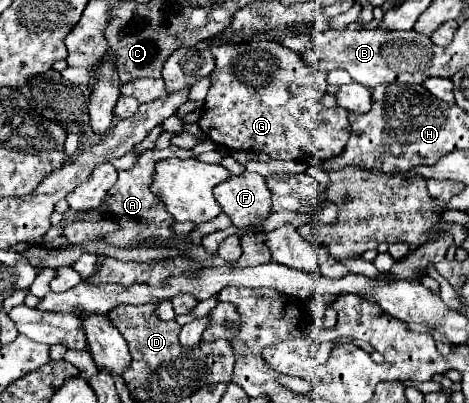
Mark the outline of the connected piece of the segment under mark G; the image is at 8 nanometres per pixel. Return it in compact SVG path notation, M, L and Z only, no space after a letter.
M252 38L250 42L210 42L208 44L216 68L210 74L210 92L200 112L198 126L202 132L222 148L232 152L246 150L246 152L266 152L274 160L306 160L310 156L330 160L340 156L344 146L350 140L350 122L346 110L342 108L326 108L322 98L326 94L328 82L326 72L306 64L298 52L282 46L280 40L258 40Z

